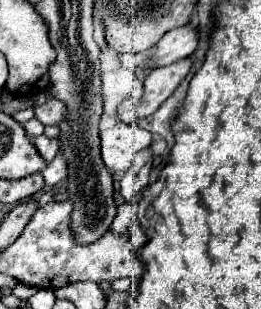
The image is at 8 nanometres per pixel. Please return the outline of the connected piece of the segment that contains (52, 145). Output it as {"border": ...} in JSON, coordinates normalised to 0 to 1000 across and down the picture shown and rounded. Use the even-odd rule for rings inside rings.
{"border":[[[146,440],[138,453],[130,453],[130,466],[146,472],[146,492],[161,498],[161,511],[176,511],[176,524],[192,524],[215,498],[222,498],[222,485],[230,485],[230,466],[222,466],[222,453],[215,447],[184,447],[184,440]]]}

